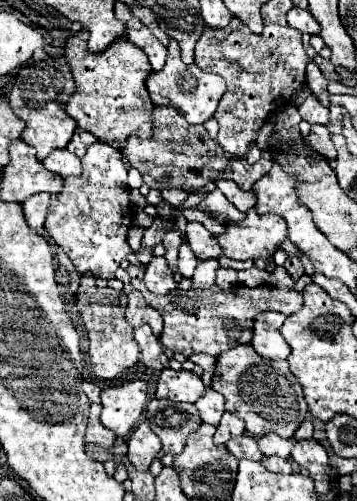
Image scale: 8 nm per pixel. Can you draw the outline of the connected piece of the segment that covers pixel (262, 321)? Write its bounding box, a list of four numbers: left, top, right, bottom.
[251,312,291,360]

